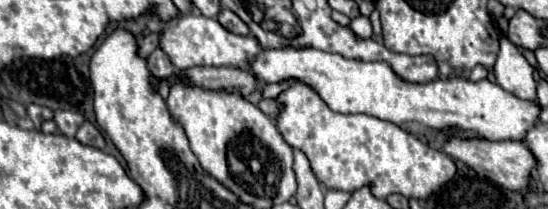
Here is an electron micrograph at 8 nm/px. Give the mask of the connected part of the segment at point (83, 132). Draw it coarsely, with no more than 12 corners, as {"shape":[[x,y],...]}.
{"shape":[[86,120],[76,140],[92,146],[104,148],[104,136]]}

